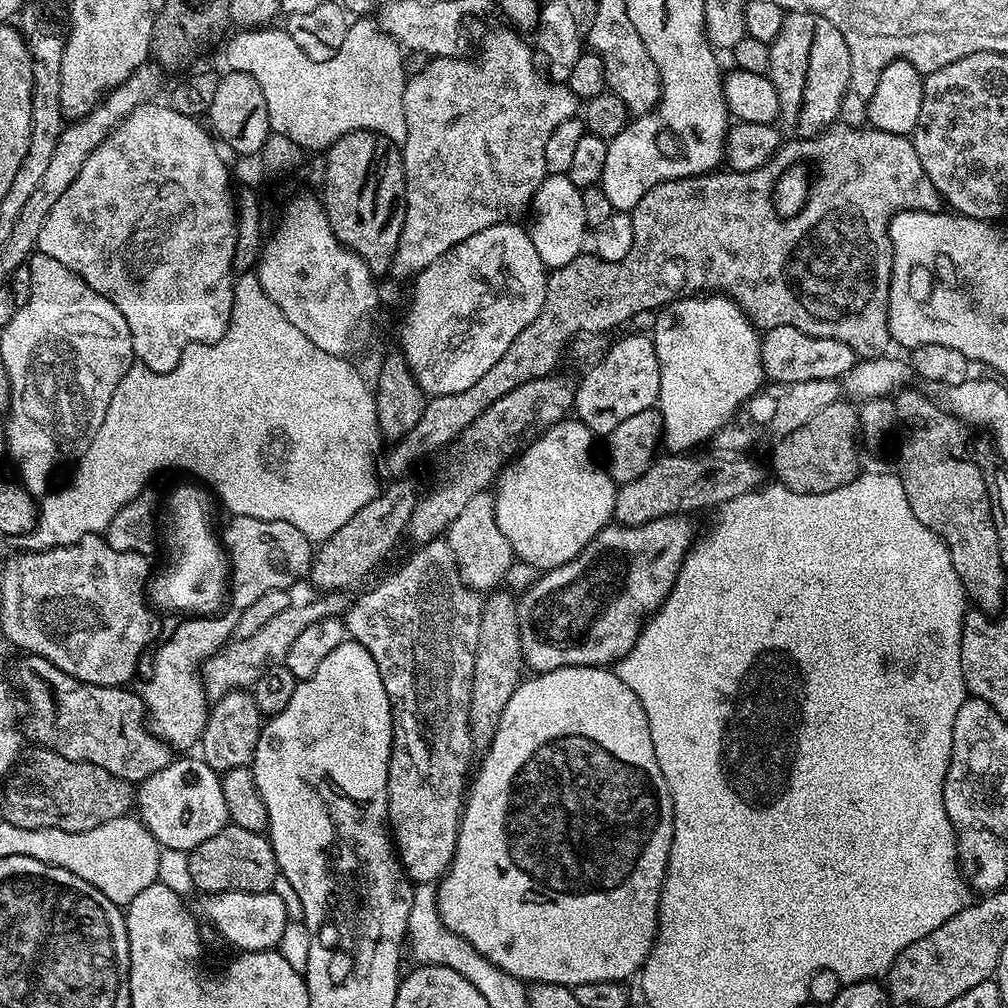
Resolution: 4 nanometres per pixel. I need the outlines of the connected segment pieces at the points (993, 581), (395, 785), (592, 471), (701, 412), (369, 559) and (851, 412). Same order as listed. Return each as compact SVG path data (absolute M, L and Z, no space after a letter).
M905 386L895 393L896 418L902 422L900 436L900 468L898 475L902 482L902 490L906 490L906 502L910 502L910 510L914 510L914 518L922 522L940 537L940 541L950 550L950 558L954 562L954 570L962 582L967 599L972 600L977 609L989 614L999 613L1006 603L1004 596L1004 575L1006 569L999 556L998 533L994 526L990 498L987 496L986 478L983 467L972 461L968 453L968 440L964 437L965 425L958 417L952 416L942 409L928 395L913 386Z
M437 538L429 544L421 544L412 552L389 576L384 576L373 588L368 588L357 600L349 603L348 611L343 617L347 635L356 640L366 650L370 650L370 658L374 658L378 666L378 674L382 674L382 686L386 686L386 694L392 707L392 753L388 759L388 827L400 864L408 873L413 885L435 885L440 877L448 871L454 858L456 839L460 829L460 814L466 799L466 785L470 780L472 752L474 745L470 722L471 679L474 678L475 650L478 649L478 636L482 600L476 589L460 576L454 554L450 550L447 539Z
M565 418L560 423L555 424L553 428L545 428L541 435L535 437L505 467L504 471L500 473L494 485L494 499L496 502L496 521L502 530L502 534L506 534L506 538L510 542L512 551L517 561L525 560L532 568L540 568L539 570L547 570L549 568L557 568L566 562L573 560L576 555L586 545L591 544L592 540L603 528L607 528L610 521L613 519L612 511L614 510L614 502L616 501L616 489L618 487L612 475L609 474L607 467L603 463L596 464L596 460L592 457L592 440L594 441L594 434L581 420L575 418Z
M693 294L665 304L655 313L656 325L650 331L650 339L660 367L660 398L658 411L664 431L662 444L669 453L688 454L699 444L715 437L719 428L733 419L745 402L761 391L765 383L764 367L760 357L761 333L748 315L733 302L731 296L723 294Z
M410 478L394 481L385 491L377 493L354 517L323 541L315 551L309 581L327 591L341 591L364 577L375 564L380 563L392 550L400 536L407 531L410 514L420 497L420 490Z
M838 399L825 406L814 414L814 418L810 418L810 422L775 441L777 444L772 448L770 472L776 475L773 477L779 483L795 492L826 494L830 490L838 490L838 486L854 482L854 478L860 475L860 414L855 403L844 403L843 399Z

